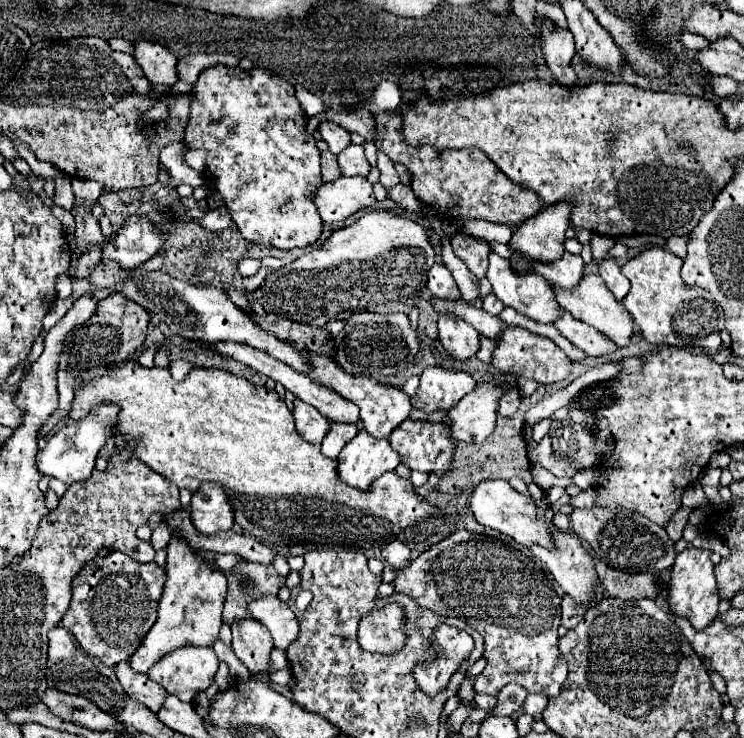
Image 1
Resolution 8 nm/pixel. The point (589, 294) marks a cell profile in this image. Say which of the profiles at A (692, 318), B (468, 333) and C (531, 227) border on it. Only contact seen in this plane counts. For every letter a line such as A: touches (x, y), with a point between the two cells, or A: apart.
A: touches (630, 316)
B: apart
C: apart

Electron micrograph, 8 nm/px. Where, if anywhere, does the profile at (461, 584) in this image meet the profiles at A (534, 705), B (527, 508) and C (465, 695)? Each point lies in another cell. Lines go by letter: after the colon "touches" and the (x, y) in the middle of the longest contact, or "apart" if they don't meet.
A: touches (538, 693)
B: touches (507, 537)
C: touches (472, 685)

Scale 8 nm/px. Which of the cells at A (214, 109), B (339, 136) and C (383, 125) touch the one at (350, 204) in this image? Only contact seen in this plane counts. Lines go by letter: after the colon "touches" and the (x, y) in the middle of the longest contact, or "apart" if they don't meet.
A: touches (316, 205)
B: apart
C: apart

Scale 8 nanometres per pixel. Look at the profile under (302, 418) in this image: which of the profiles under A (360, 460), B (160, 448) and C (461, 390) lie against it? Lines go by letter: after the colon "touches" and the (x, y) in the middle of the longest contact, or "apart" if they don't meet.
A: apart
B: touches (299, 434)
C: apart

